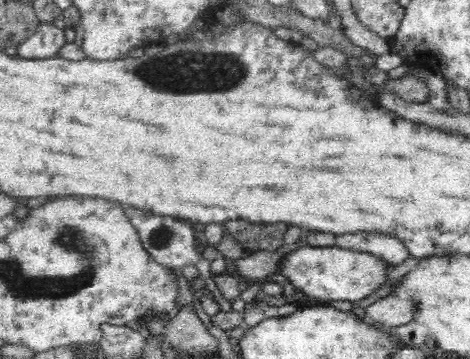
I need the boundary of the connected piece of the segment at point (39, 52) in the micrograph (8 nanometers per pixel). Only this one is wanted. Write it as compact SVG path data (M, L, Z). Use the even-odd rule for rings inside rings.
M41 23L37 31L17 45L17 54L25 59L45 59L57 56L61 45L70 38L70 33L54 24Z

